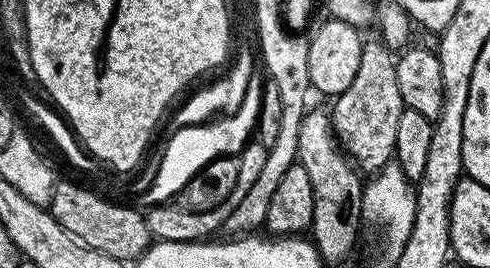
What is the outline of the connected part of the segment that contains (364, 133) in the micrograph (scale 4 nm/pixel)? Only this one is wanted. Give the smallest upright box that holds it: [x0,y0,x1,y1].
[329,39,405,174]

